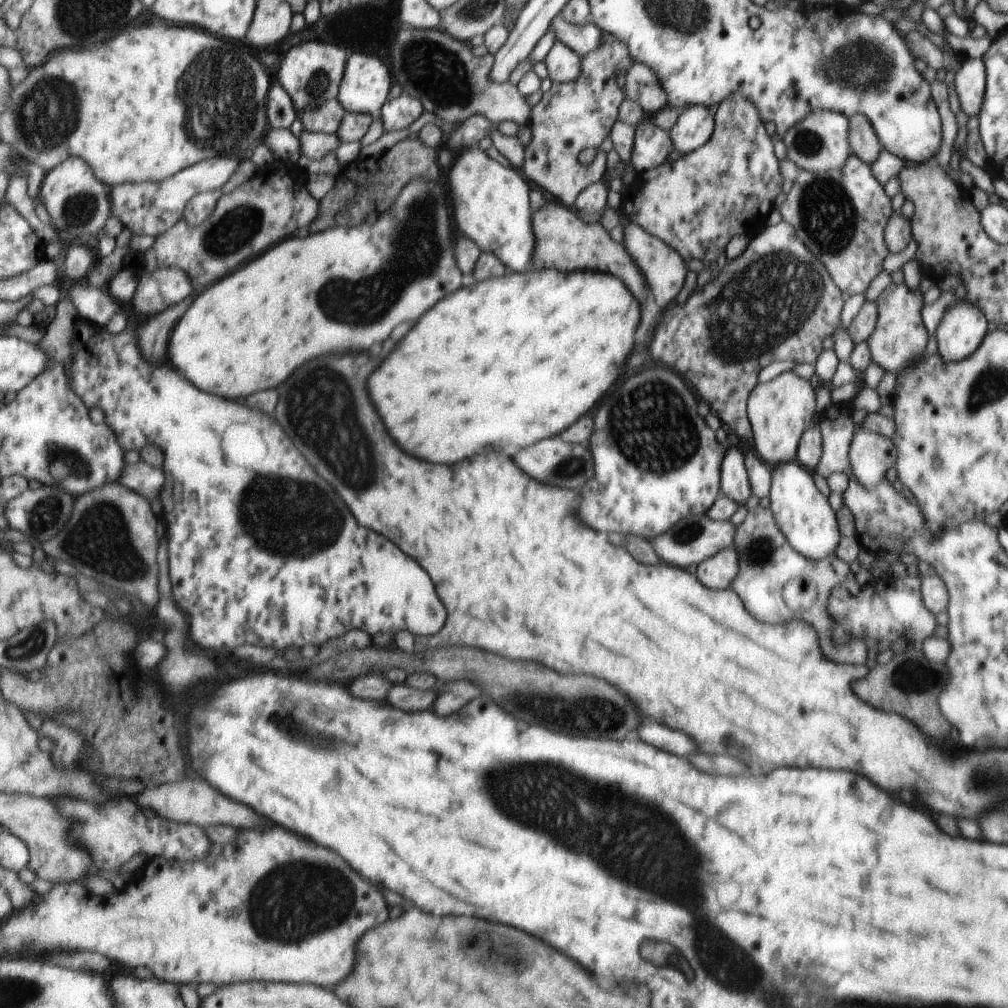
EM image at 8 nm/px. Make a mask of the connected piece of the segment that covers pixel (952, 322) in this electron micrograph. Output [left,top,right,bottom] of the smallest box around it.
[938,300,986,362]

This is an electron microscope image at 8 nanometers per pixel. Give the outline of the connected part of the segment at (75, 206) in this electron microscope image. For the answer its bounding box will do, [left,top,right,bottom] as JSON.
[39,158,113,242]

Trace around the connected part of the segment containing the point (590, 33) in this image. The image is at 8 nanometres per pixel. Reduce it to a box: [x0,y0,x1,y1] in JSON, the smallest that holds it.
[550,15,605,60]

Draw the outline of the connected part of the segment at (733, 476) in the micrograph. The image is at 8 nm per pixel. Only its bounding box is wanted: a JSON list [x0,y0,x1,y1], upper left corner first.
[722,446,751,508]

